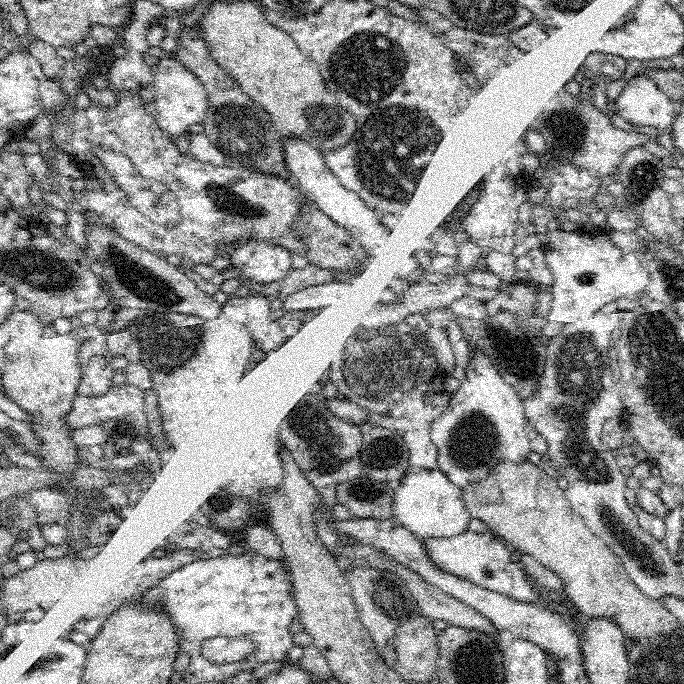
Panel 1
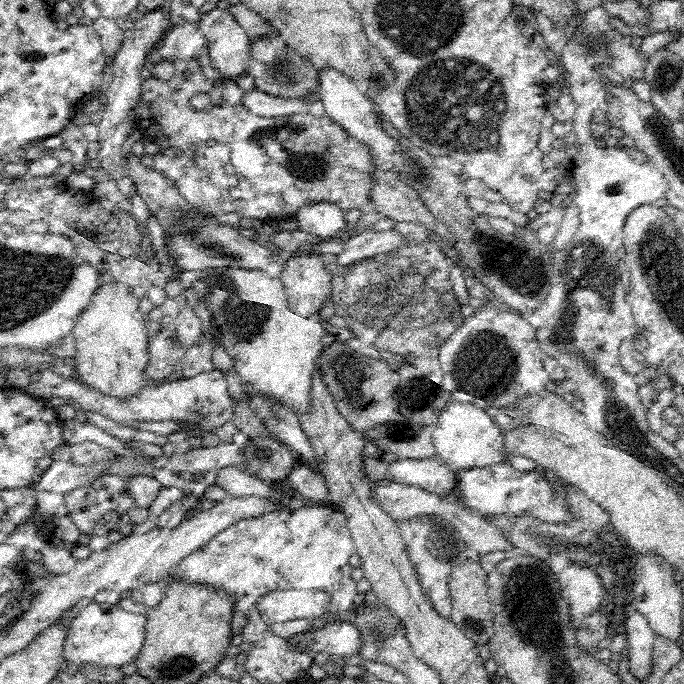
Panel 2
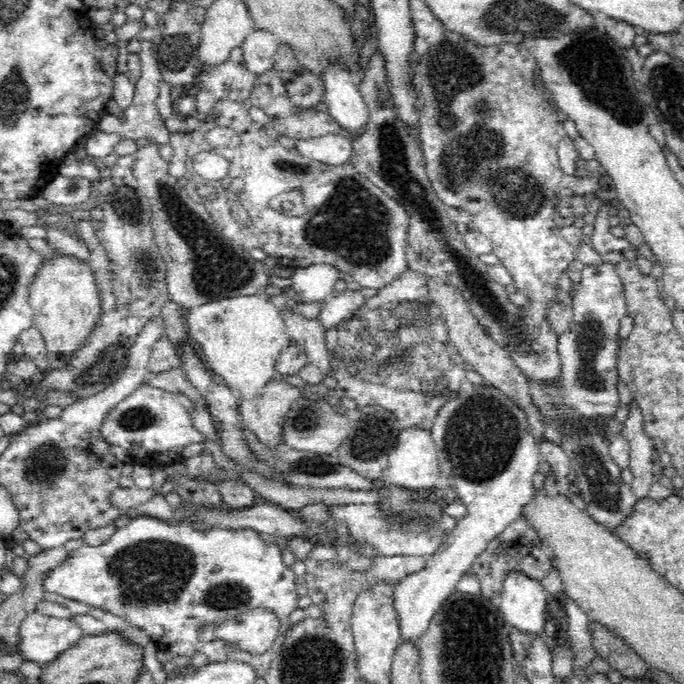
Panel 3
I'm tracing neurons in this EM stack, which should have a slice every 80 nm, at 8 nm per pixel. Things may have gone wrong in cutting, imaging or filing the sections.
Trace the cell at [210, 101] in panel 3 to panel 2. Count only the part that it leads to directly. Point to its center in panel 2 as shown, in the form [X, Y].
[185, 41]

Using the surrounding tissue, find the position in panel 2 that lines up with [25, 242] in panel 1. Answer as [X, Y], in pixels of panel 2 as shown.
[81, 208]

